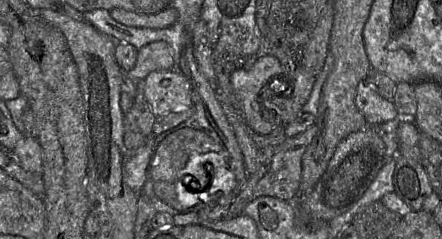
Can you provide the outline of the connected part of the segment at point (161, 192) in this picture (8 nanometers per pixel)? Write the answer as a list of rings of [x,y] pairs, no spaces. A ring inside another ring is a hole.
[[[194,95],[194,114],[180,125],[158,135],[154,139],[152,152],[146,170],[146,181],[140,194],[146,195],[153,203],[157,212],[169,213],[172,216],[180,213],[198,212],[211,204],[215,204],[220,198],[226,195],[238,193],[236,179],[234,184],[219,192],[194,191],[186,186],[183,178],[191,175],[201,187],[208,187],[209,174],[206,164],[212,165],[213,170],[228,168],[228,161],[231,161],[230,153],[226,146],[210,124],[204,105],[198,96]]]

